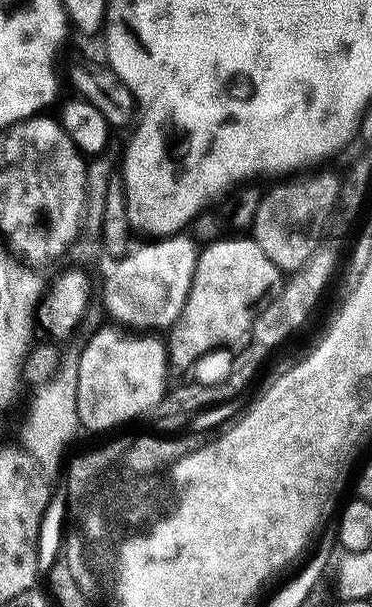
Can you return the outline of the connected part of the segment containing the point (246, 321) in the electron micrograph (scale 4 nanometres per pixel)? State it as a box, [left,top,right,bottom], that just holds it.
[166,235,282,373]

